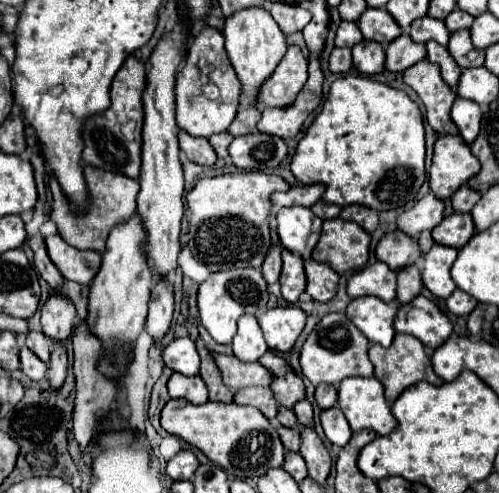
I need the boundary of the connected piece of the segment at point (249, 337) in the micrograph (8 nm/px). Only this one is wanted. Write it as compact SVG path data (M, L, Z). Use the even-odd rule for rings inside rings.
M253 314L241 316L241 320L237 324L237 334L235 334L231 346L233 346L233 354L241 362L257 362L269 350L263 340L257 318Z

